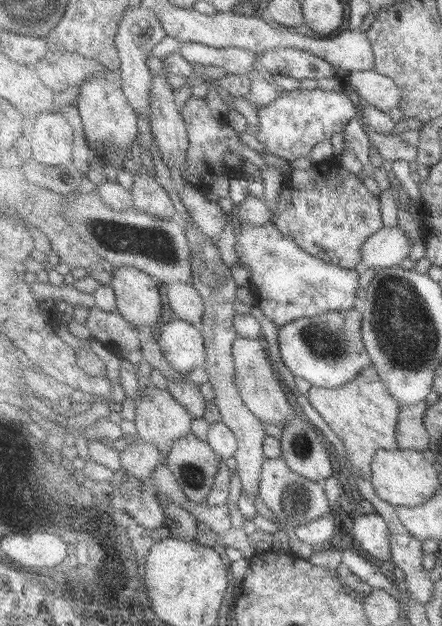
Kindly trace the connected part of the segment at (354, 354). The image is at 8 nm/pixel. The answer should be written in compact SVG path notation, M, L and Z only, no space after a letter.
M359 307L286 323L278 328L277 343L286 368L292 375L307 380L312 387L338 388L351 382L365 367L372 366L363 342Z

